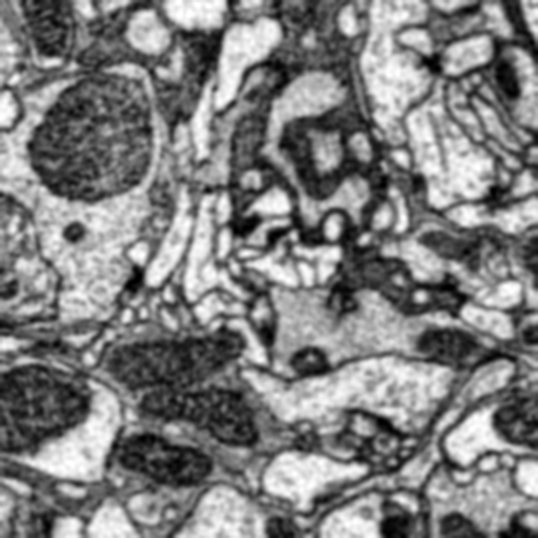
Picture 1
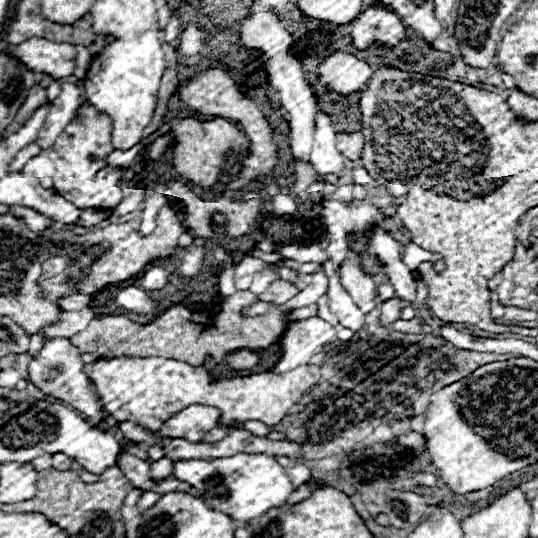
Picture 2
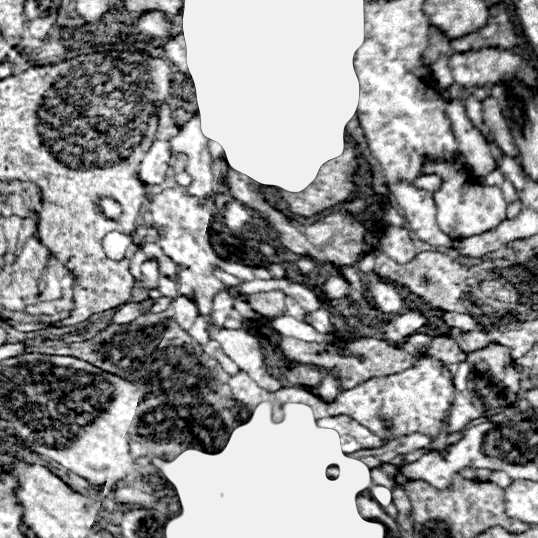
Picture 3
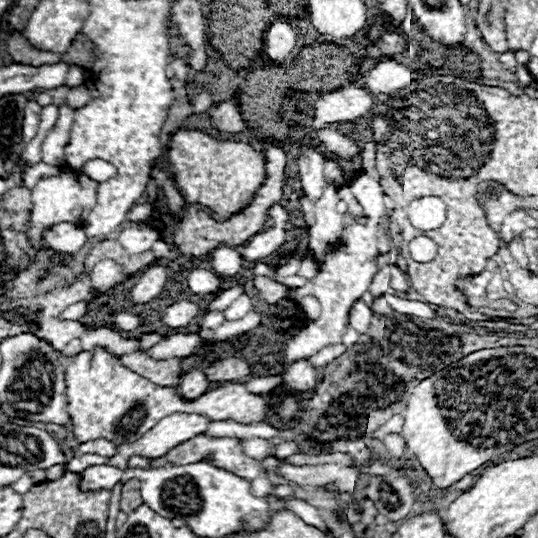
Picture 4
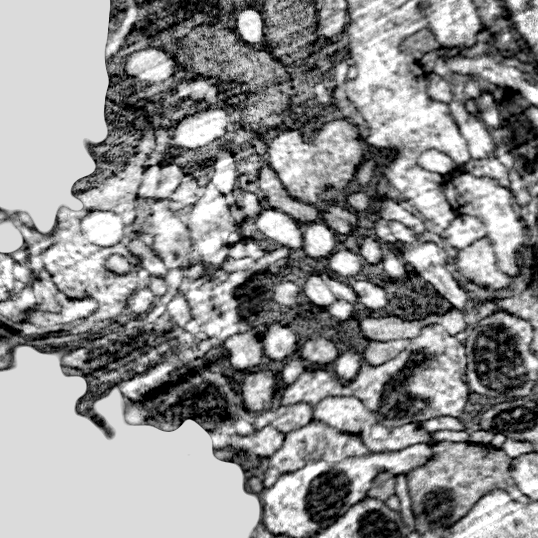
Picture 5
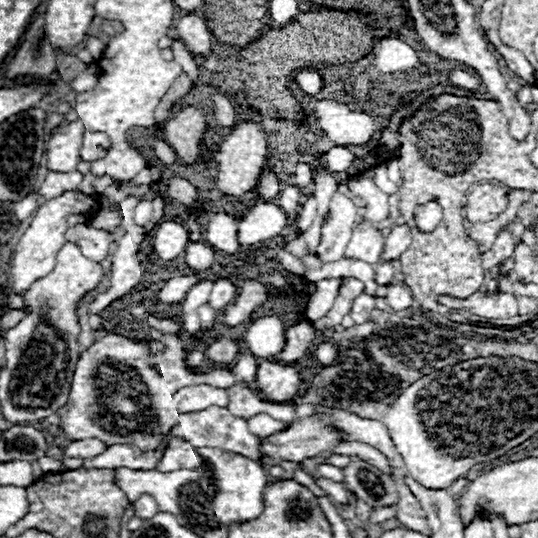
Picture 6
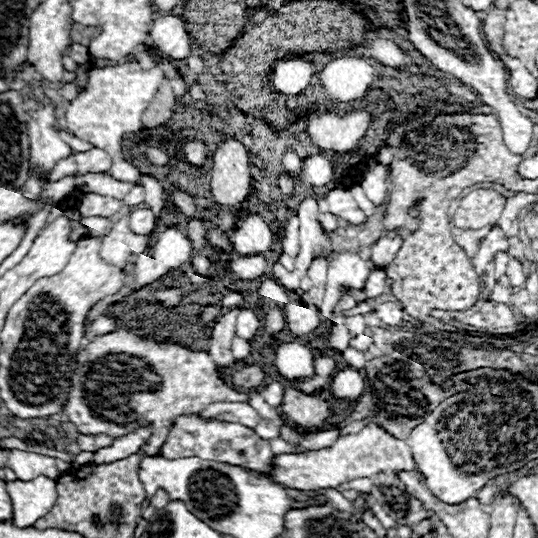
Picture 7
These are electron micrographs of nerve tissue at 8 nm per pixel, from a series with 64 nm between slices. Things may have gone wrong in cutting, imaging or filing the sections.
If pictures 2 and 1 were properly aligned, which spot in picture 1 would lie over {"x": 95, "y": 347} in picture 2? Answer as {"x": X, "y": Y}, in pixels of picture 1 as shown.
{"x": 457, "y": 347}

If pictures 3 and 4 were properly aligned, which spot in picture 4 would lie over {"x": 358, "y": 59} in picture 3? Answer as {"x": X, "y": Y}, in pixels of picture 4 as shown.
{"x": 160, "y": 52}

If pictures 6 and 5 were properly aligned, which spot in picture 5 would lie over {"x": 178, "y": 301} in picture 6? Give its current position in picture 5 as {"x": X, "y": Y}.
{"x": 366, "y": 306}

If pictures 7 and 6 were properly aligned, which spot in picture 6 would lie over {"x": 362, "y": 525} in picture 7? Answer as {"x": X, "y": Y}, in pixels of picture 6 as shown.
{"x": 329, "y": 500}

